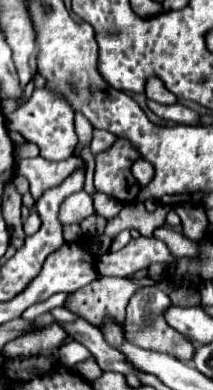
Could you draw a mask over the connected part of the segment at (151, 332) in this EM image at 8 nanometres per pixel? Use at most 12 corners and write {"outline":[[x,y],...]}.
{"outline":[[153,286],[127,306],[127,338],[191,362],[195,346],[163,320],[171,300]]}

